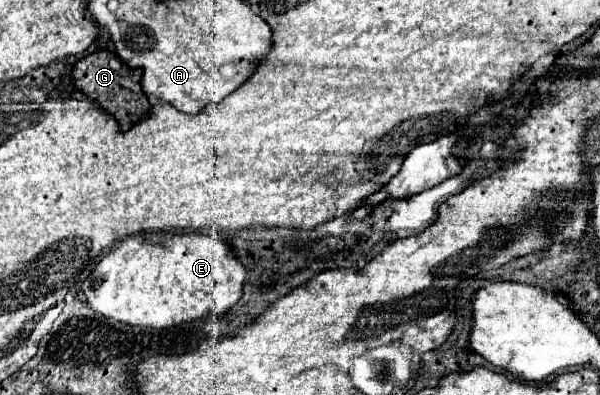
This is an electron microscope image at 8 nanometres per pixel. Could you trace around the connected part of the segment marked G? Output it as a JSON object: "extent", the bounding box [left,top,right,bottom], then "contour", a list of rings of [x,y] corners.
{"extent":[72,51,150,129],"contour":[[[96,51],[86,55],[84,59],[80,59],[74,69],[72,69],[72,77],[76,87],[90,99],[94,99],[98,105],[102,105],[106,111],[110,111],[122,129],[128,129],[132,123],[136,123],[136,119],[144,117],[150,109],[148,97],[144,95],[142,87],[140,87],[140,75],[134,75],[134,71],[112,51]]]}

